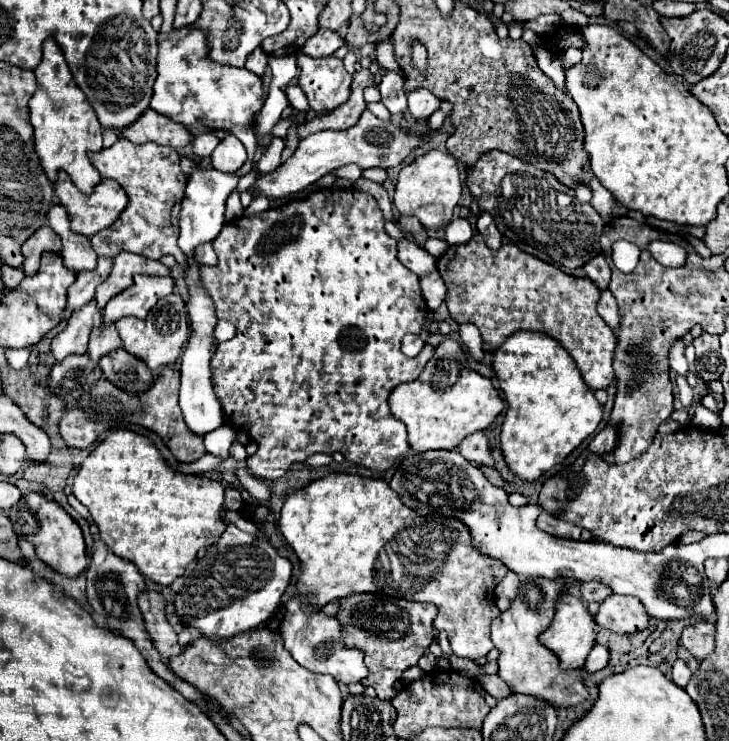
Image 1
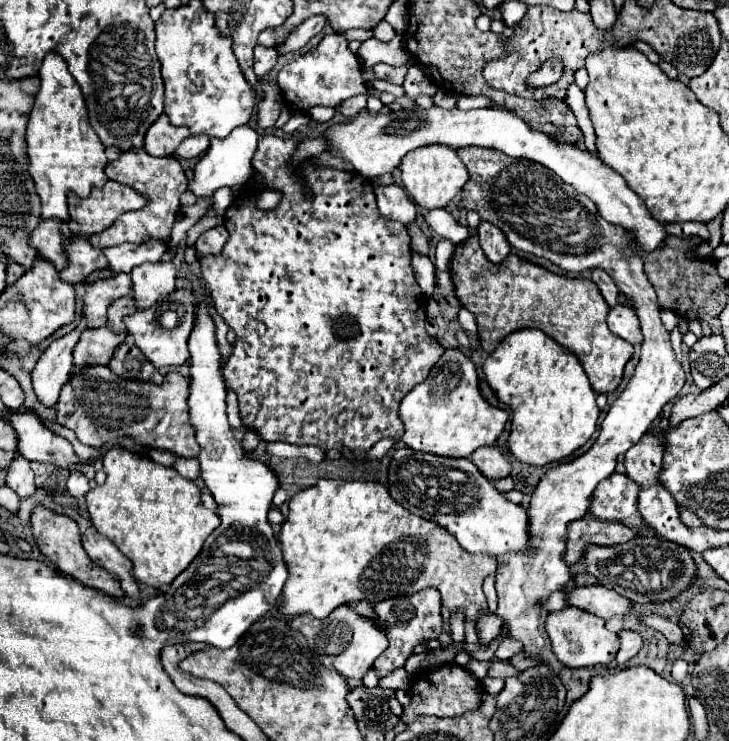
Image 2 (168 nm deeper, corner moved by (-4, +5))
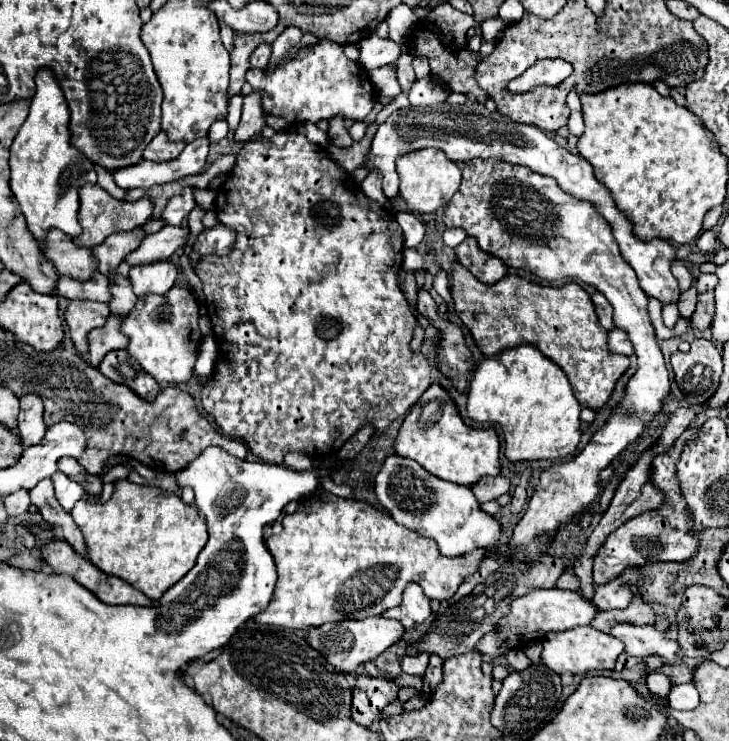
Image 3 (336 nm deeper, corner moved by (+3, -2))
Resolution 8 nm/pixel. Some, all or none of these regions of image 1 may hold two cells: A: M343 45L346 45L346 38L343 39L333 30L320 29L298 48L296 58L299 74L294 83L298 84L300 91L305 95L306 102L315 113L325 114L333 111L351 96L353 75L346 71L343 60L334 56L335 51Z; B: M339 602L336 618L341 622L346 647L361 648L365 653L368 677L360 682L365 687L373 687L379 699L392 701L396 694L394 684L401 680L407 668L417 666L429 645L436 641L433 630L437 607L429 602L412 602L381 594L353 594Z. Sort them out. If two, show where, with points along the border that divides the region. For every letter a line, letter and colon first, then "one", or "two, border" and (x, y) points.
A: two, border (298, 54), (303, 53), (313, 57), (333, 56)
B: one

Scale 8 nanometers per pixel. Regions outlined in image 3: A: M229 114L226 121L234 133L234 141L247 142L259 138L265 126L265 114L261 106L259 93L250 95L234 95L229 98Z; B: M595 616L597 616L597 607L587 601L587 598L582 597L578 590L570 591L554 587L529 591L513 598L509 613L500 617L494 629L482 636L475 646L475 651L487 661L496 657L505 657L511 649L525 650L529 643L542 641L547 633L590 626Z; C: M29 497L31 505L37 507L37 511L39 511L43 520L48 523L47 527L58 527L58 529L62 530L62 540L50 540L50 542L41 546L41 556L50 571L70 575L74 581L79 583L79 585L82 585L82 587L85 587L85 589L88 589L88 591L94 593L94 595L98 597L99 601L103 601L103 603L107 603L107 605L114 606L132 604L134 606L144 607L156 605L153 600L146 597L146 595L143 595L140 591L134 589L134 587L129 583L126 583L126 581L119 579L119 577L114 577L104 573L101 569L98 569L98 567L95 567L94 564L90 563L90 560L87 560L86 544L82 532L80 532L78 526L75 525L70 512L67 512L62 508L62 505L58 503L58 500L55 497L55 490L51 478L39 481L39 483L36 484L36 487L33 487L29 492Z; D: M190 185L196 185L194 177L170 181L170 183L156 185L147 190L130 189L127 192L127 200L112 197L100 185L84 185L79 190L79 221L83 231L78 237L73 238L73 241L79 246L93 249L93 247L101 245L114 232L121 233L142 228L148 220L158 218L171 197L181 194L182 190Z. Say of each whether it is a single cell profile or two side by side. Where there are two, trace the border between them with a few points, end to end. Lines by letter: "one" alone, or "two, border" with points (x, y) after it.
A: two, border (243, 97), (242, 112), (235, 131)
B: one
C: two, border (62, 539), (76, 552), (86, 557)
D: two, border (127, 200), (148, 197), (153, 202), (151, 218)

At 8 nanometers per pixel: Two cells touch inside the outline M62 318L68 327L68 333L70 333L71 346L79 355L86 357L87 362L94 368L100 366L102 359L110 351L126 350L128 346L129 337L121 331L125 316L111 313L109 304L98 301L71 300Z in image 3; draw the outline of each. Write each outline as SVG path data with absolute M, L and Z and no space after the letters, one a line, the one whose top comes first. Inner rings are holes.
M71 300L62 315L70 333L71 346L79 355L89 353L88 334L92 329L102 327L110 315L109 304L98 301Z
M110 313L108 319L102 327L97 327L88 334L89 353L86 359L94 368L100 366L104 356L110 351L126 350L129 343L129 337L121 331L121 325L125 316L117 316L116 313Z

